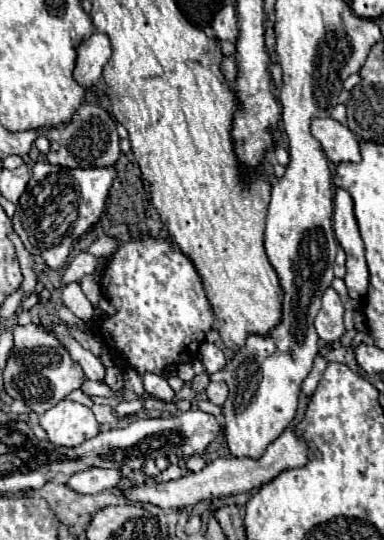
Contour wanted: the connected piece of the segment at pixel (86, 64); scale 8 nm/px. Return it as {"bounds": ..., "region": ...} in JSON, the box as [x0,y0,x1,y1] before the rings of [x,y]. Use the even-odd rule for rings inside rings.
{"bounds":[75,32,111,86],"region":[[[93,32],[77,48],[75,80],[79,80],[79,84],[83,84],[83,86],[97,84],[101,80],[101,72],[109,60],[109,56],[111,56],[109,38],[101,32]]]}

